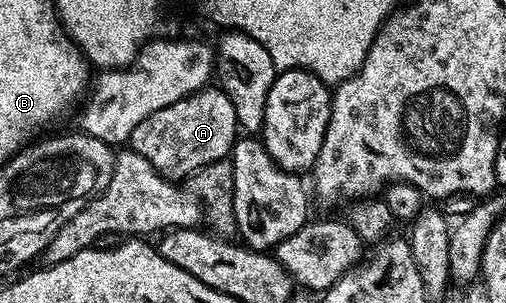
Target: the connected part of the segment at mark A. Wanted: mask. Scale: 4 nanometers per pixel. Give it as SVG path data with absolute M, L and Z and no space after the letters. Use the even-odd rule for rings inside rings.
M206 87L171 103L171 107L155 111L155 115L147 115L129 136L128 144L132 152L143 155L159 175L181 183L184 177L185 180L192 178L203 167L226 160L232 154L238 136L239 126L231 99L227 99L219 87Z

